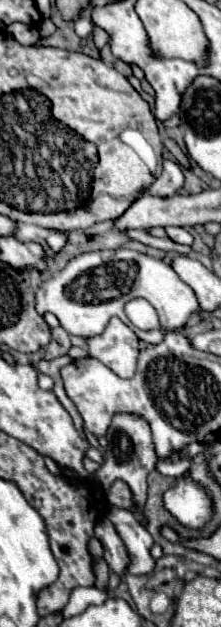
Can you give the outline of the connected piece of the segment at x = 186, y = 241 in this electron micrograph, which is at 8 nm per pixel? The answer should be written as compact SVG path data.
M167 227L167 237L173 241L173 243L179 243L179 245L191 245L193 243L193 237L187 229L183 227Z

